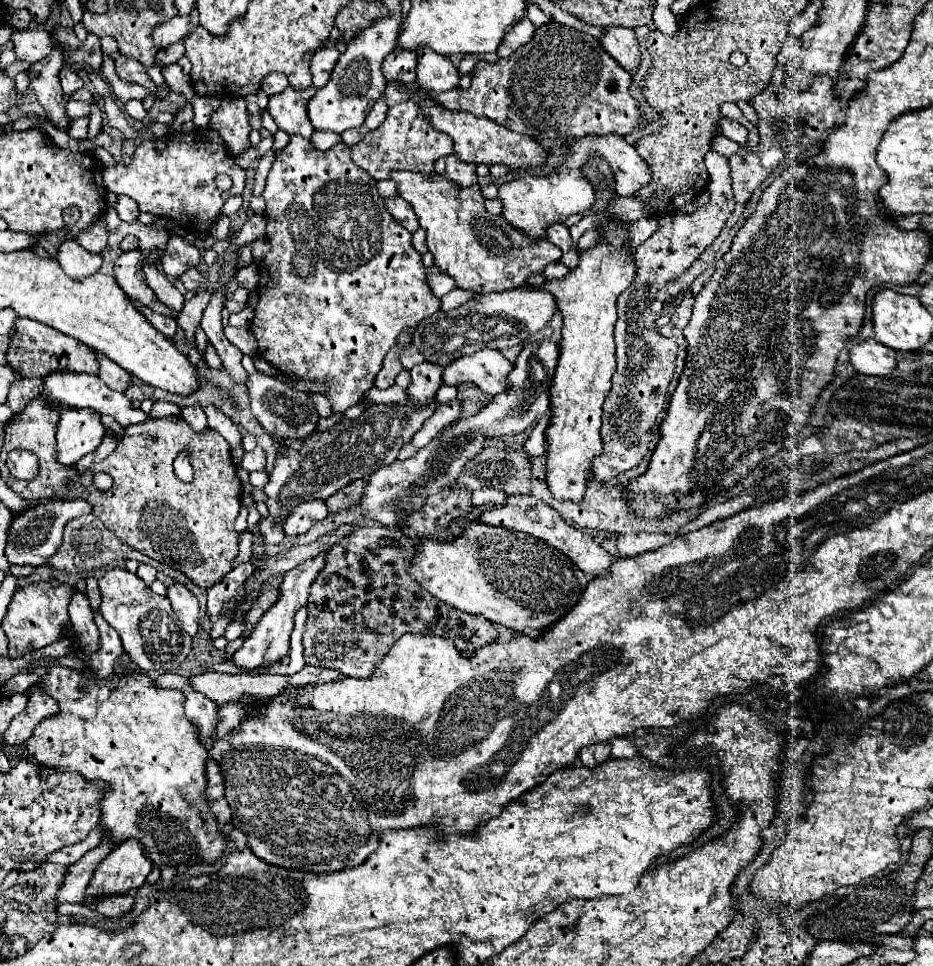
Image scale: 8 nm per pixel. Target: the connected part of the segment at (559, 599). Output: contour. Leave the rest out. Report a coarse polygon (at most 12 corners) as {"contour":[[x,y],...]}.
{"contour":[[524,532],[422,540],[410,576],[538,638],[590,578]]}

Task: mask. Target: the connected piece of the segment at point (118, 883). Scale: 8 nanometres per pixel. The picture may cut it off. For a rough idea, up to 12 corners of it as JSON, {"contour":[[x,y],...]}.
{"contour":[[126,840],[96,866],[84,904],[136,892],[152,864]]}

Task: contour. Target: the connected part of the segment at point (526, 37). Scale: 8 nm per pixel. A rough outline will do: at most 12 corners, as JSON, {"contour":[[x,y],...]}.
{"contour":[[520,20],[498,48],[508,58],[516,48],[528,44],[534,34],[530,20]]}

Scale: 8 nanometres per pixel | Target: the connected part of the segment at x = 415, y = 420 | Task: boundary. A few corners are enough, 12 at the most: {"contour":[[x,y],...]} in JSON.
{"contour":[[438,402],[374,404],[286,448],[264,488],[266,544],[284,516],[392,464]]}

